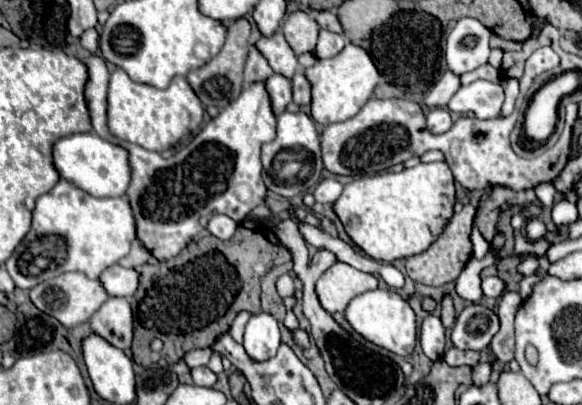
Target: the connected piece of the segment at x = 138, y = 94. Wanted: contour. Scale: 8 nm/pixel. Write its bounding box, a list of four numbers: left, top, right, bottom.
[107,68,203,152]

